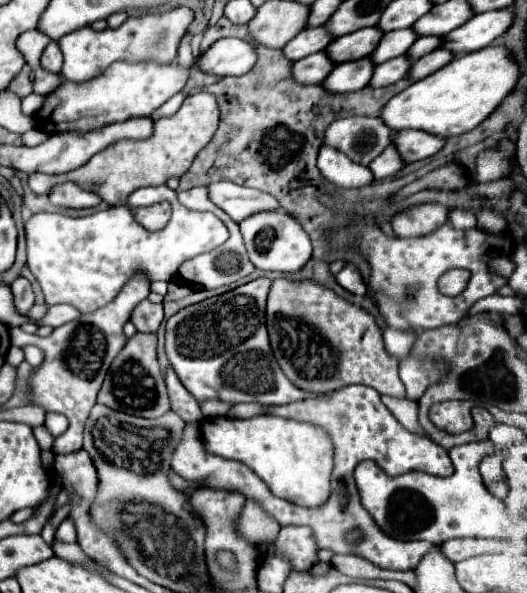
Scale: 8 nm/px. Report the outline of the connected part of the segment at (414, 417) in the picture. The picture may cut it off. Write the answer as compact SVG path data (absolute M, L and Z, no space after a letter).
M382 397L382 403L390 409L400 425L404 425L410 433L426 435L422 425L418 423L418 405L410 399L396 399L396 397Z

